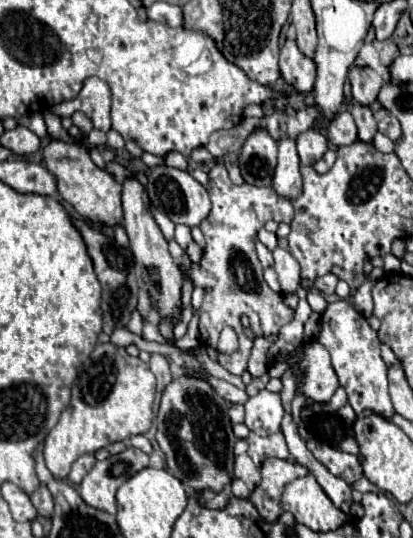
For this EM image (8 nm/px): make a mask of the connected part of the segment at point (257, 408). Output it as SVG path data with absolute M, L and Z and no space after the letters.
M260 390L254 398L246 404L246 418L244 424L258 436L268 436L280 430L280 422L284 416L284 408L280 402L280 394Z

